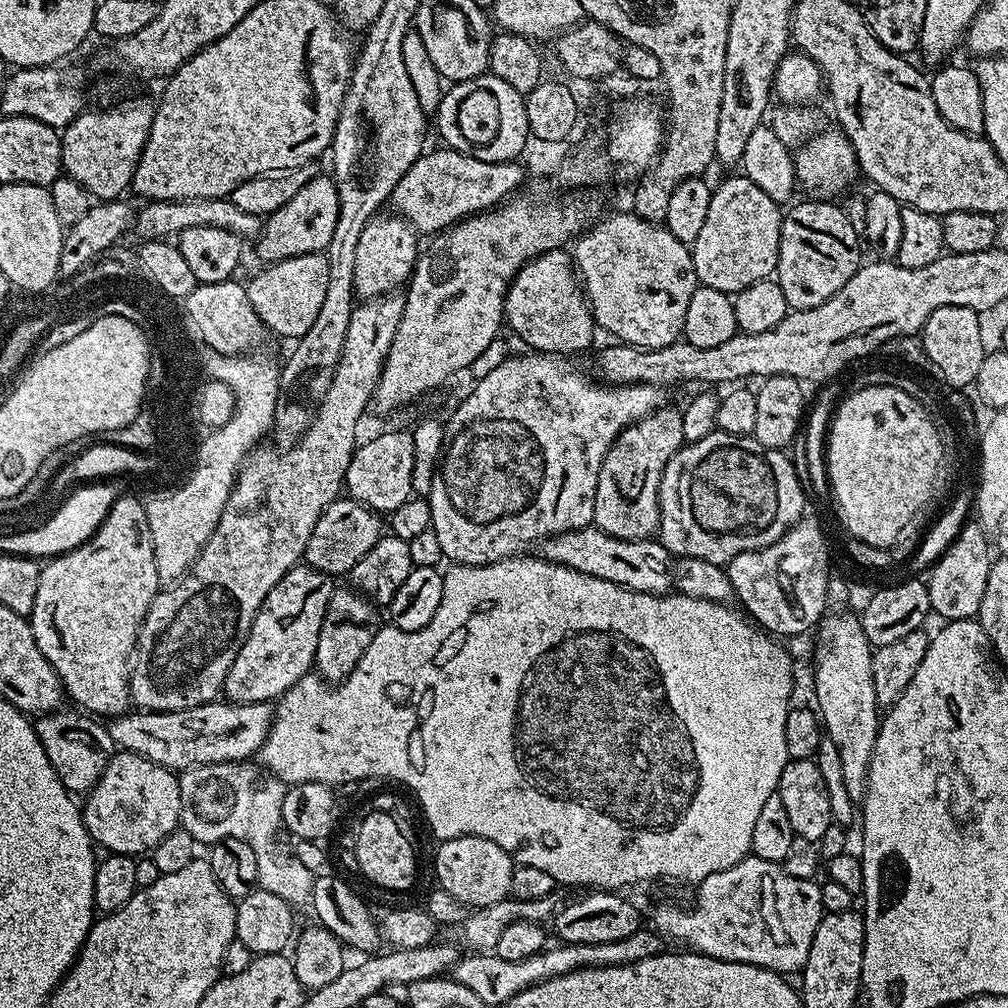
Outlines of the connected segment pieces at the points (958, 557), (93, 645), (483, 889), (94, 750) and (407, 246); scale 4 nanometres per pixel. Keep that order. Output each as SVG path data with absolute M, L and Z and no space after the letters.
M966 523L956 540L943 552L939 560L931 565L932 577L927 577L926 583L932 612L945 616L943 619L948 622L973 619L982 606L982 594L986 594L986 578L990 578L993 563L989 533L987 536L980 524Z
M126 494L117 497L100 528L84 544L51 557L41 567L38 598L34 598L30 623L38 650L52 663L67 699L76 703L73 705L96 718L115 718L129 711L130 653L136 646L136 635L146 618L146 610L150 610L161 588L158 566L154 566L148 509L143 499Z
M463 836L439 841L435 846L435 883L454 894L458 902L467 904L469 909L475 910L509 899L514 861L506 854L506 850L502 850L502 846L498 846L498 842L490 842L490 838Z
M80 710L64 711L41 715L34 727L42 742L42 750L46 750L46 758L50 758L50 766L54 766L54 774L58 774L62 786L73 794L87 794L108 769L108 759L114 755L114 745L107 727L99 719Z
M395 214L377 215L368 221L362 238L358 238L358 250L354 250L354 276L352 286L355 295L360 298L371 298L392 294L399 286L407 285L416 269L418 233L408 221Z

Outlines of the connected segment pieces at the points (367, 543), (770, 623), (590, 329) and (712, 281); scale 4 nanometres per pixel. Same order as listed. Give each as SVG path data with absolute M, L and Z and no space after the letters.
M337 498L318 518L318 526L314 526L314 534L310 534L310 542L306 542L303 563L309 568L333 578L347 577L374 550L382 535L382 520L371 508L351 498Z
M805 514L791 524L778 542L758 552L735 556L726 565L726 571L735 599L744 603L743 611L773 637L791 638L811 633L826 615L830 579L828 540L811 514Z
M564 248L550 250L520 267L504 299L504 318L507 327L512 327L513 334L525 340L529 349L549 354L584 352L598 335L572 257Z
M743 174L732 176L729 180L718 183L712 189L710 210L696 241L690 245L696 279L703 287L713 288L719 292L735 294L741 292L759 280L769 279L775 273L778 262L778 242L780 241L780 221L782 208L772 201L770 194L758 190L754 182Z

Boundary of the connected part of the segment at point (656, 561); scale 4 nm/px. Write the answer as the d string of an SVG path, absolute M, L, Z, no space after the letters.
M589 526L573 532L560 532L543 541L543 559L561 564L587 576L614 582L635 592L664 594L673 587L674 572L670 567L670 554L660 545L659 539L623 540L606 534L601 528Z

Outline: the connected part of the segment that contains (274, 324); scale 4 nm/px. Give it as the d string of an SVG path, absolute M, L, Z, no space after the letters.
M315 252L314 254L302 254L285 260L273 260L265 263L261 272L252 276L252 281L247 281L248 297L250 306L254 306L254 314L263 322L265 329L276 336L285 336L288 342L295 342L300 339L310 326L314 326L314 318L322 310L322 301L326 299L326 285L330 283L330 266L327 255Z

